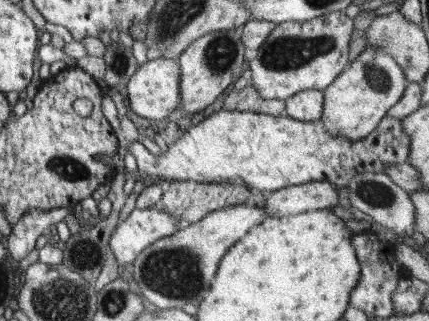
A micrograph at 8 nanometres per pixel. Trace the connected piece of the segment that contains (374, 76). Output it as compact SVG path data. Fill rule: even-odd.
M368 47L323 89L324 108L320 120L330 135L362 139L376 129L388 110L402 98L408 83L404 71L390 55Z

